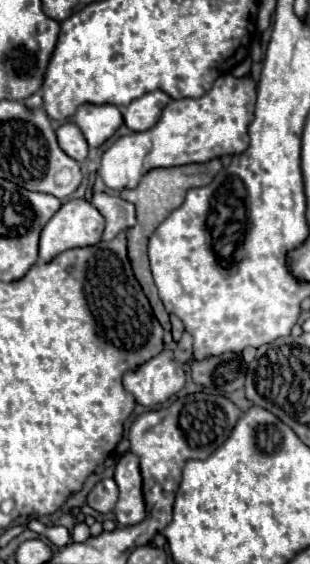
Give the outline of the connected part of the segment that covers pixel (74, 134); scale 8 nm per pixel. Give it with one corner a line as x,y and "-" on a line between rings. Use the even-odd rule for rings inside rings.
67,122
63,124
61,128
57,128
57,140
59,140
59,146
77,162
83,162
87,158
87,152
89,152
89,146
87,142
83,140
83,134
79,132
79,128
75,128
73,122

